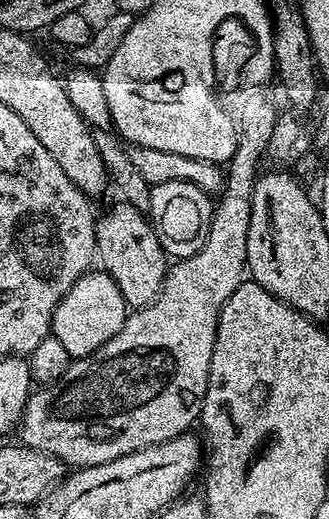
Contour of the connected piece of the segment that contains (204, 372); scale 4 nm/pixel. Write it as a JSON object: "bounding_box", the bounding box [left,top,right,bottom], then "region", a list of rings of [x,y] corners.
{"bounding_box":[19,87,287,469],"region":[[[276,87],[246,95],[235,109],[237,149],[229,159],[222,200],[216,201],[203,250],[199,250],[199,254],[191,254],[191,258],[176,261],[165,273],[160,294],[145,307],[130,311],[115,338],[103,342],[103,346],[89,356],[74,359],[69,369],[52,384],[30,392],[19,429],[19,440],[24,447],[51,454],[74,469],[90,468],[186,435],[192,429],[189,427],[200,421],[219,314],[227,298],[231,298],[231,294],[235,294],[235,290],[239,290],[239,286],[247,280],[247,226],[251,226],[251,200],[259,172],[257,167],[261,159],[266,159],[271,133],[275,131],[287,104],[284,87]]]}

